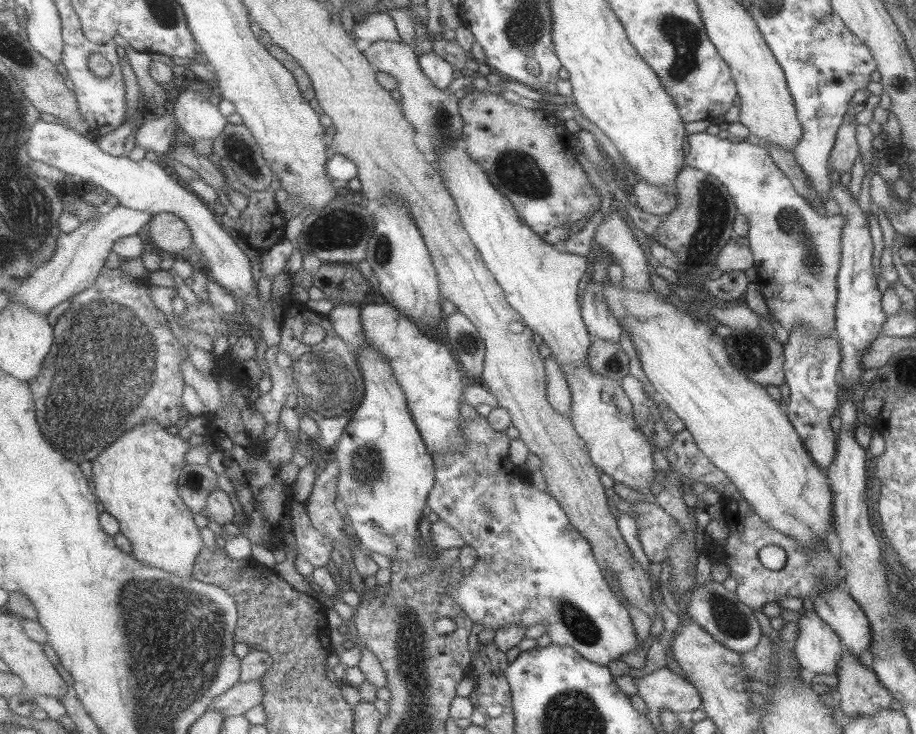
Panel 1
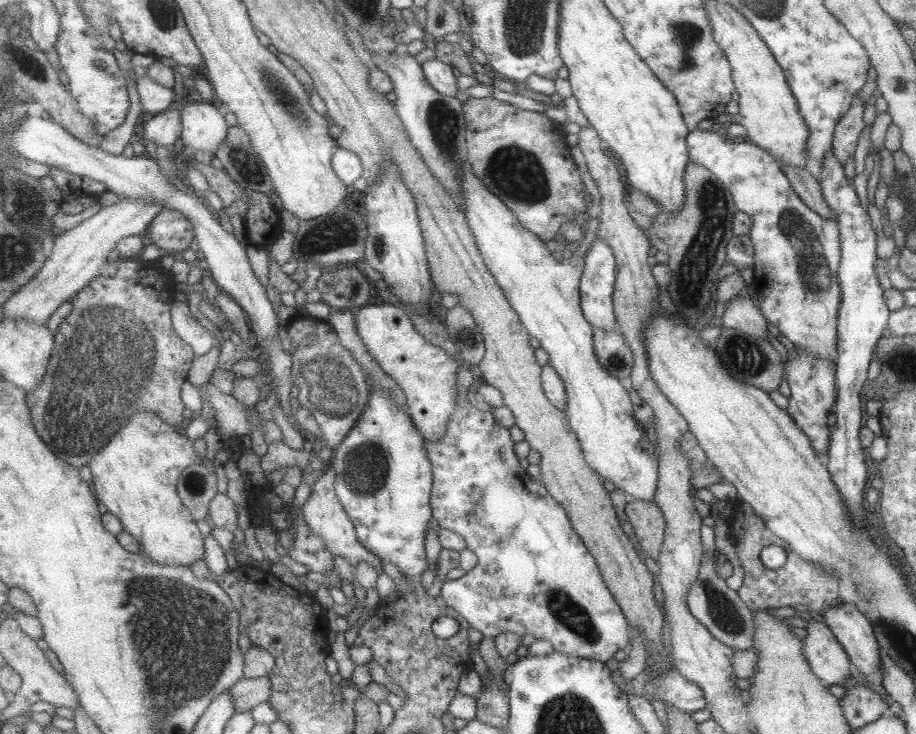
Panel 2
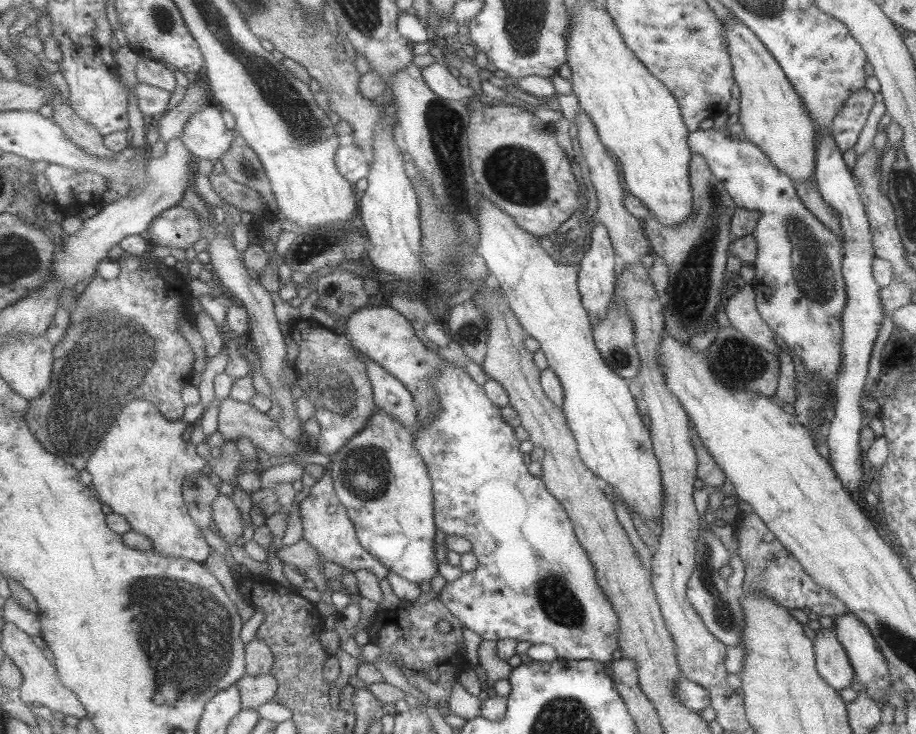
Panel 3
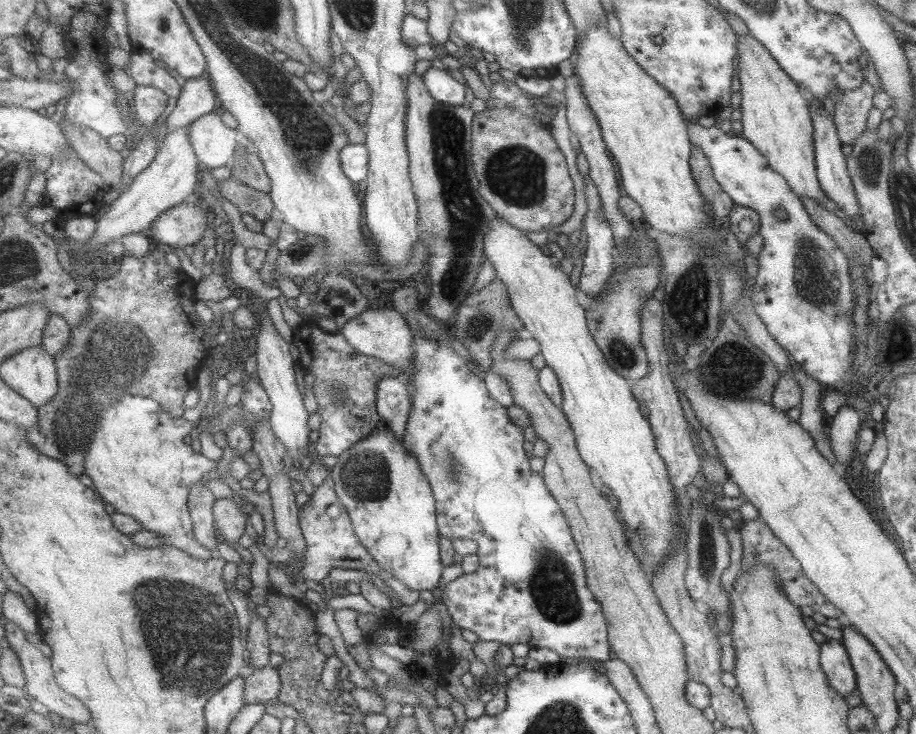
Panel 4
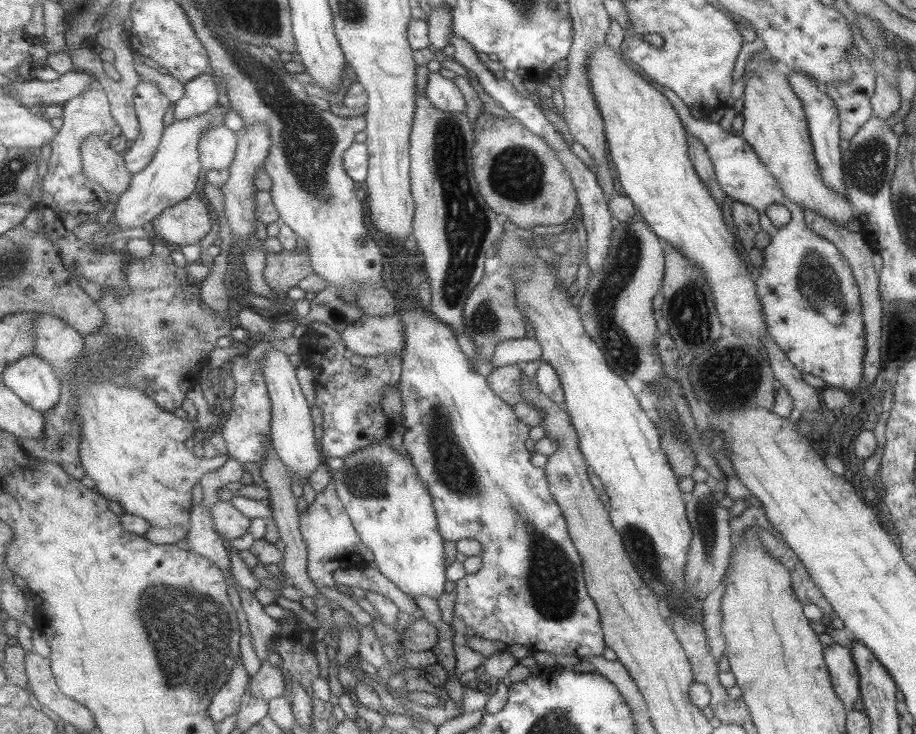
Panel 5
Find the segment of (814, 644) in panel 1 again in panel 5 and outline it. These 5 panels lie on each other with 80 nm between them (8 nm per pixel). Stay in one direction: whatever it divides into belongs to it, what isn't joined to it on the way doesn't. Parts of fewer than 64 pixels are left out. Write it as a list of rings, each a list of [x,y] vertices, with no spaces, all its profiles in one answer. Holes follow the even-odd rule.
[[[831,644],[823,647],[823,661],[829,672],[835,695],[847,711],[853,709],[853,704],[860,698],[857,670],[851,652],[845,646]]]

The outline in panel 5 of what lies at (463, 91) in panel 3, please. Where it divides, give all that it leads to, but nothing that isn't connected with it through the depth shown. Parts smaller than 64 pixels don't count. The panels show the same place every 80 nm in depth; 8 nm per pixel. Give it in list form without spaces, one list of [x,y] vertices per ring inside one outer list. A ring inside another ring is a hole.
[[[439,71],[430,72],[426,92],[435,106],[447,113],[463,112],[467,108],[465,96],[455,80],[441,76]]]

